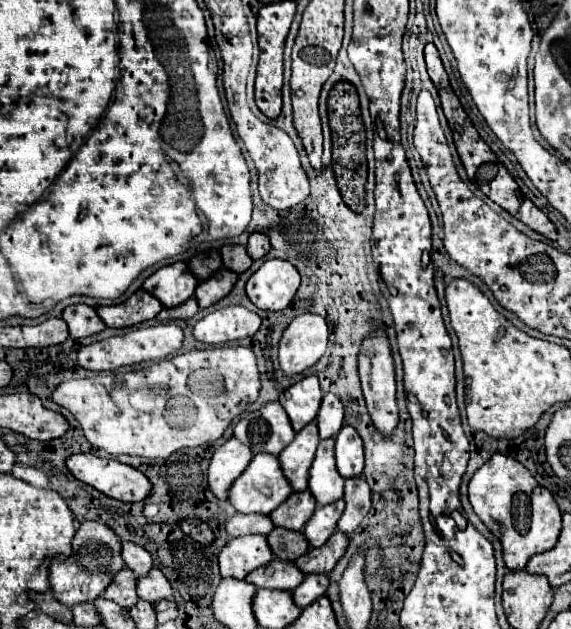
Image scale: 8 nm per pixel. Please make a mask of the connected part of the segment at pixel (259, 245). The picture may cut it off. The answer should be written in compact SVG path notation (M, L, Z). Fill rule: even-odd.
M252 233L250 239L248 239L246 249L248 249L248 255L252 259L262 259L270 251L270 241L264 233Z

